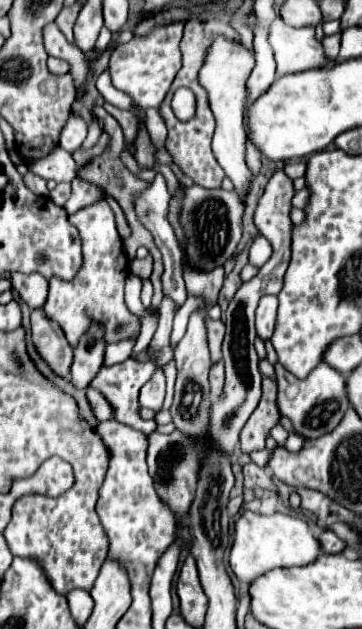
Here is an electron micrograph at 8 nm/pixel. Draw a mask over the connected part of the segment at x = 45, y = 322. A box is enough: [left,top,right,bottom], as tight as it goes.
[32,309,74,377]

